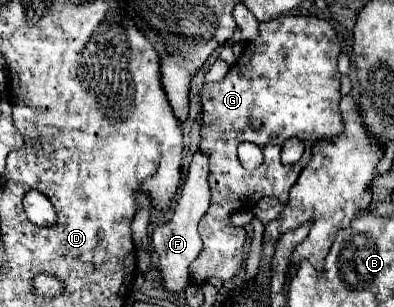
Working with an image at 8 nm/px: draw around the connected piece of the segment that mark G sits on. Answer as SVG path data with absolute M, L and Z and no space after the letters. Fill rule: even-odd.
M279 16L259 24L259 36L243 48L243 54L229 68L227 76L201 90L203 122L199 150L211 160L211 208L199 222L203 250L189 266L191 284L203 286L213 276L221 280L237 276L245 260L243 244L247 232L241 226L233 226L231 216L237 210L243 210L243 206L255 206L267 196L287 204L289 188L297 182L301 170L311 160L311 146L317 140L329 140L343 132L339 112L339 52L341 44L329 22L315 16ZM249 116L261 118L263 128L253 132L247 126ZM293 136L305 144L305 152L299 162L285 166L281 162L281 146ZM241 142L263 146L265 162L253 172L247 172L239 164L237 146Z

